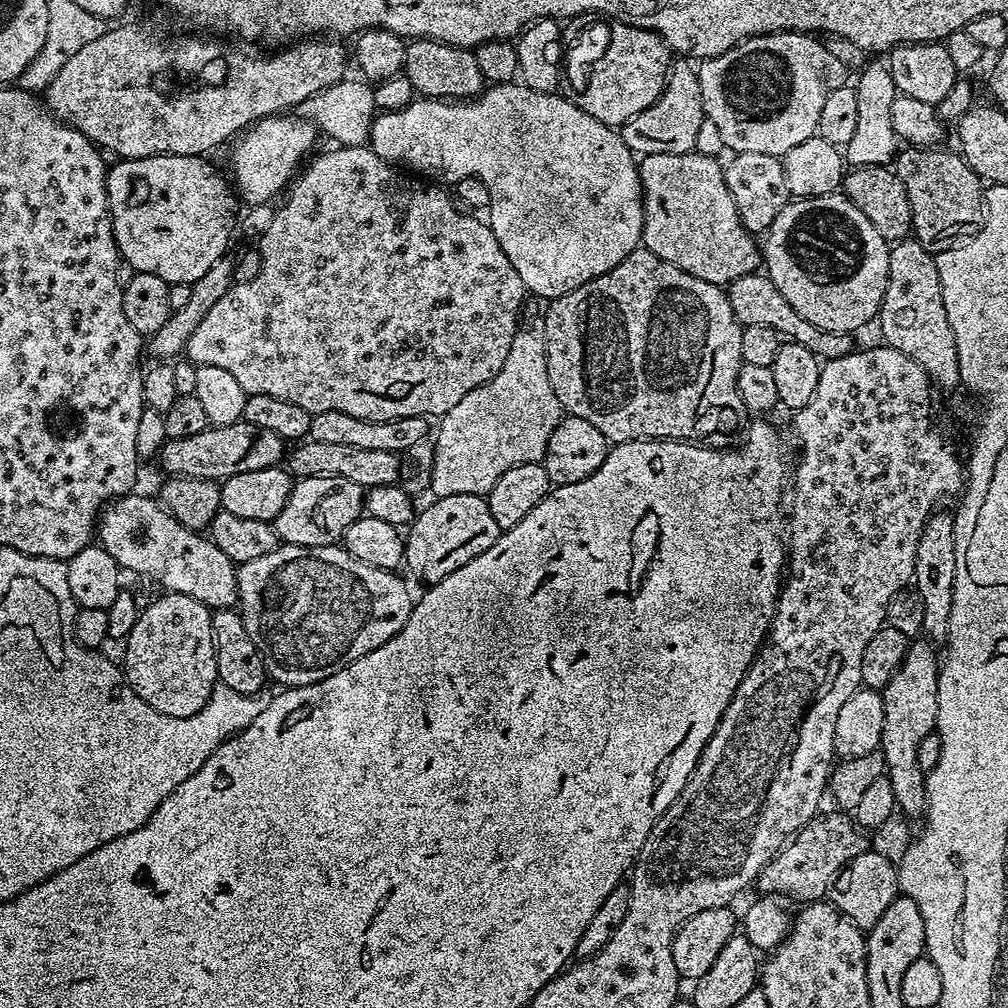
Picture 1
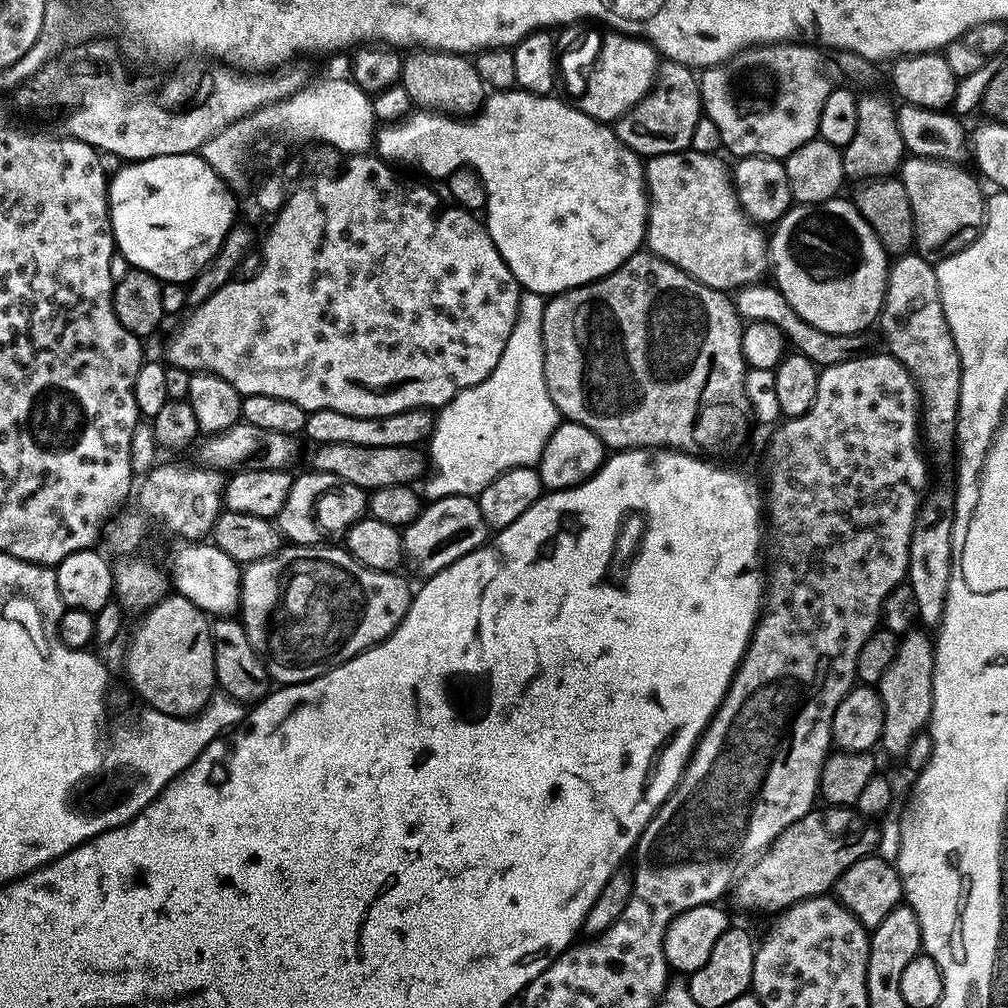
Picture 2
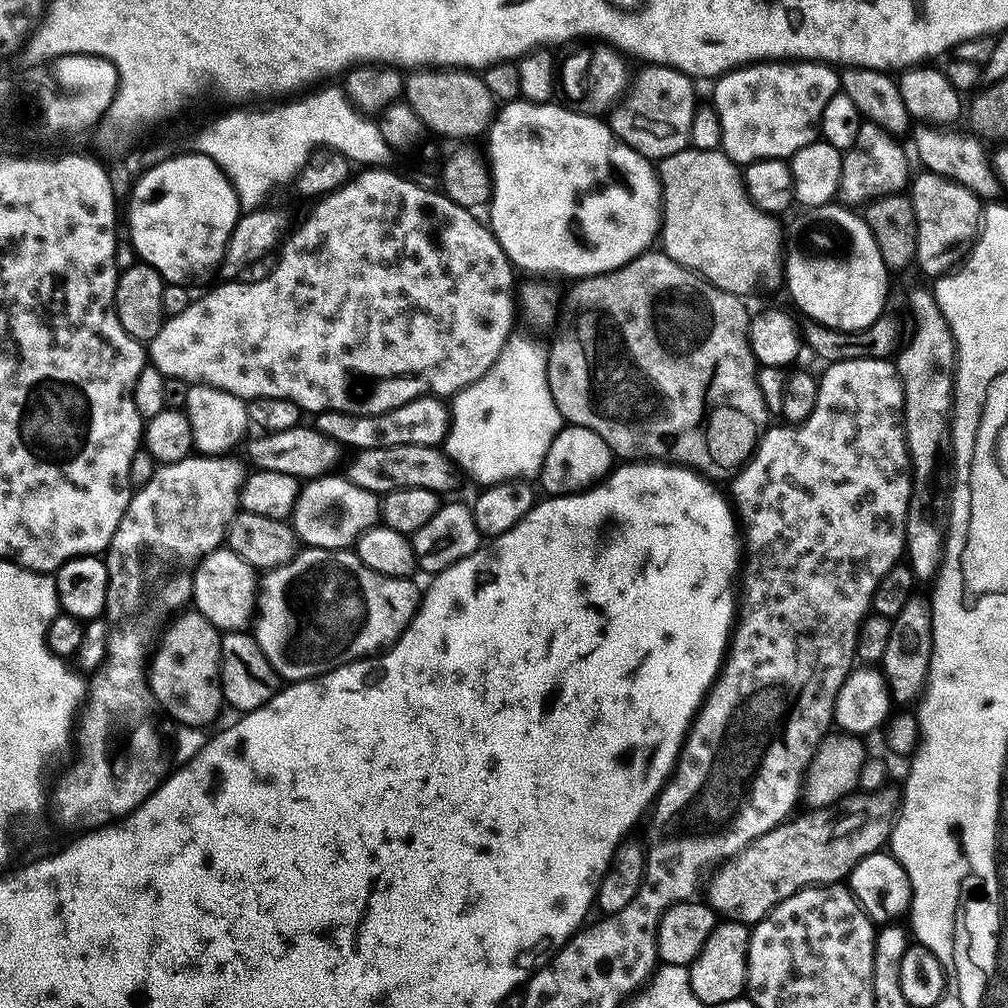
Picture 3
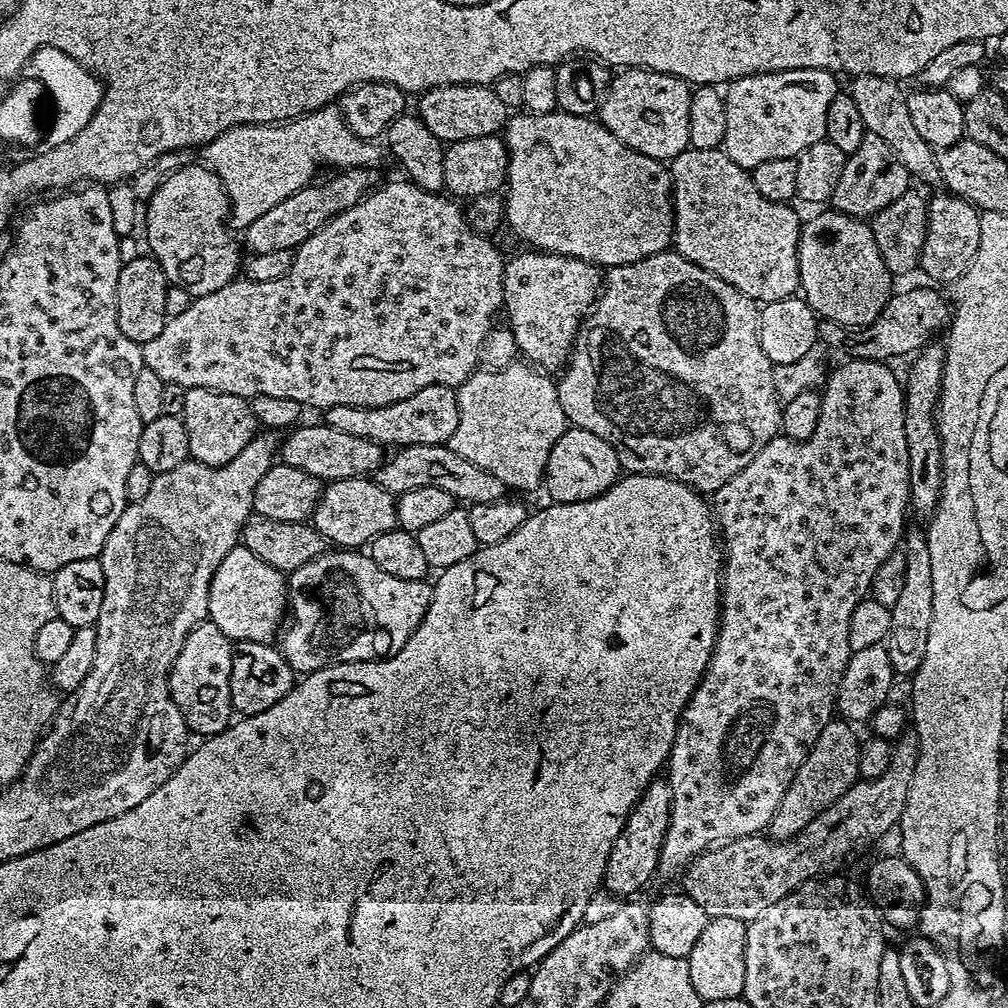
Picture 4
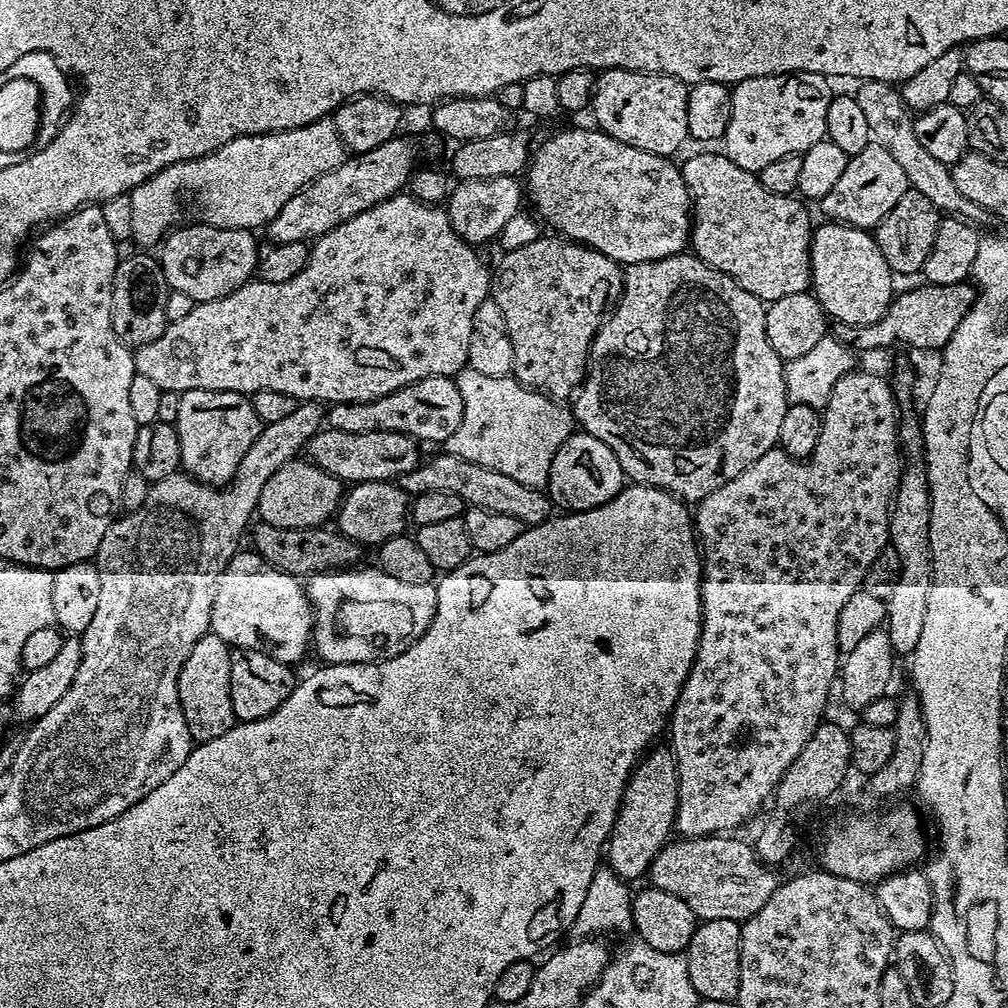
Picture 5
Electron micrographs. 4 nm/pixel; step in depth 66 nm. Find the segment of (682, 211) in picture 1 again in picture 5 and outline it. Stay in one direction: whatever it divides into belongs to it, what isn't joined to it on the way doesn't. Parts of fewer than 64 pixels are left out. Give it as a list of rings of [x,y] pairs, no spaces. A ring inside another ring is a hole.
[[[700,152],[682,164],[692,213],[691,251],[711,268],[724,272],[734,282],[738,282],[742,290],[750,290],[750,294],[754,294],[759,300],[771,302],[786,298],[786,294],[809,291],[812,282],[814,223],[803,208],[805,205],[795,195],[770,194],[770,190],[762,186],[757,173],[742,170],[734,162],[730,162],[728,156],[716,152]]]

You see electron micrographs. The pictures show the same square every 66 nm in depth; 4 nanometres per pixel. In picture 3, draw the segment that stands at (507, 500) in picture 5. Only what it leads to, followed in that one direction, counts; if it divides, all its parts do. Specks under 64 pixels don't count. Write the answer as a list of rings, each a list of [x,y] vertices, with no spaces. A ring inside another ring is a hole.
[[[382,446],[381,448],[361,448],[355,453],[356,458],[346,469],[346,475],[354,486],[362,486],[362,490],[370,490],[377,494],[421,488],[447,494],[456,488],[462,479],[456,463],[439,447],[430,446]]]

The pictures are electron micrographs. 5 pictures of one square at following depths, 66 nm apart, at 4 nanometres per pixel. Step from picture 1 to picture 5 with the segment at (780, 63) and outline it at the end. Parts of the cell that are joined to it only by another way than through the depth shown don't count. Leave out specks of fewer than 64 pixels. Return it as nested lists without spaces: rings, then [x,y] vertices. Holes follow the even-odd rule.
[[[785,72],[783,76],[755,76],[741,80],[732,88],[730,126],[726,126],[722,141],[723,155],[728,156],[730,162],[742,170],[759,174],[762,166],[775,162],[778,158],[786,158],[786,154],[802,154],[810,150],[814,142],[825,139],[828,135],[826,110],[834,95],[833,89],[828,89],[828,84],[829,77],[817,72]]]

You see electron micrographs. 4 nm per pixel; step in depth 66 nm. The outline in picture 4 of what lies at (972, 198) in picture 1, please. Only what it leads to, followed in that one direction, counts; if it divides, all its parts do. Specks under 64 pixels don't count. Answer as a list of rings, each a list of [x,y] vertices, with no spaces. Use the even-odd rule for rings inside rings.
[[[943,195],[928,200],[928,229],[926,242],[922,246],[919,271],[937,280],[932,281],[937,285],[951,285],[962,274],[966,274],[970,262],[974,262],[974,254],[978,254],[978,238],[982,238],[981,211],[961,196]]]

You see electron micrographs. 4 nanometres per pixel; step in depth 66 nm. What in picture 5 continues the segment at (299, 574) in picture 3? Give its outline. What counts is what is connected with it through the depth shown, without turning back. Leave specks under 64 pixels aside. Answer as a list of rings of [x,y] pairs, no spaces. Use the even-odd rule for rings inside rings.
[[[356,566],[351,570],[314,572],[306,580],[308,601],[312,604],[314,623],[311,647],[321,656],[325,665],[367,664],[377,660],[393,660],[411,644],[422,638],[436,613],[436,590],[432,584],[406,586],[398,578],[381,572],[379,567]]]

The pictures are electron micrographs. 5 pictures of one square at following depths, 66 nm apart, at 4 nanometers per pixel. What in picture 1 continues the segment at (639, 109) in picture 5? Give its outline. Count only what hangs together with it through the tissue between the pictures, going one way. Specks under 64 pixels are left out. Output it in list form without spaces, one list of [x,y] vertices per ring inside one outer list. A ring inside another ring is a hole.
[[[677,59],[668,69],[668,77],[664,79],[660,97],[649,108],[642,110],[640,114],[634,114],[634,118],[623,124],[622,135],[632,153],[686,154],[693,151],[694,137],[697,136],[706,117],[702,106],[698,71],[691,66],[693,67],[687,59]]]

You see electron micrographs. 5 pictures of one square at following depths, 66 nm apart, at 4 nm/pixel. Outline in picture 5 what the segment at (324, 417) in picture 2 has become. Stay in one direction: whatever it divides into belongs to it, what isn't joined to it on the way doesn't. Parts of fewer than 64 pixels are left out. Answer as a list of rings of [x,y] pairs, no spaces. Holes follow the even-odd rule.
[[[431,376],[422,378],[410,386],[402,386],[390,394],[370,402],[357,404],[333,404],[327,409],[327,427],[346,430],[346,434],[366,434],[367,432],[401,432],[414,437],[417,442],[433,440],[443,445],[458,430],[462,422],[462,394],[451,376]]]

